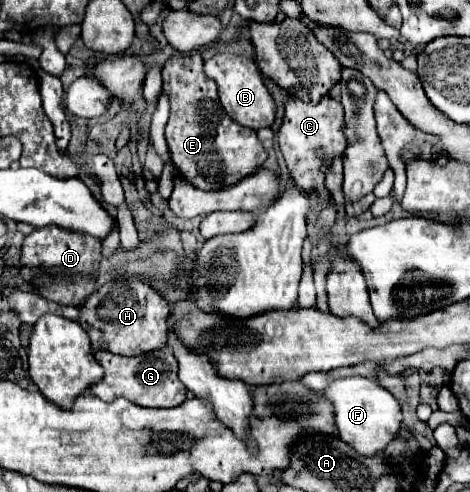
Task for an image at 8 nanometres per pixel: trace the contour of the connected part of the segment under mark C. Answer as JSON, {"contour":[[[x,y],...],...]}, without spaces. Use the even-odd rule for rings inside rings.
{"contour":[[[280,89],[280,91],[282,95],[286,95],[286,101],[284,101],[284,119],[276,135],[278,135],[278,145],[286,159],[288,171],[294,177],[294,181],[300,187],[304,187],[308,195],[314,195],[320,201],[330,201],[330,191],[324,185],[324,179],[332,165],[332,159],[336,155],[344,155],[346,151],[346,135],[344,135],[346,123],[344,123],[342,103],[330,95],[324,95],[324,99],[312,105],[312,103],[298,99],[296,95],[290,95],[290,91],[286,89]],[[318,151],[324,151],[328,159],[326,161],[320,159],[316,155]]]}

